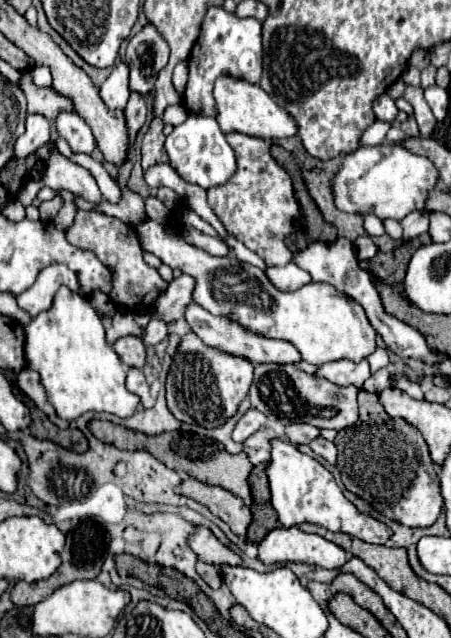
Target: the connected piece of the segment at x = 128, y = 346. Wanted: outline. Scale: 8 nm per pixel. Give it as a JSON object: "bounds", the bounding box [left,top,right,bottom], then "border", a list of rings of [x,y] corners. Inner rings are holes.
{"bounds":[114,336,146,368],"border":[[[134,336],[118,338],[114,342],[114,350],[126,366],[142,368],[146,364],[146,346],[140,338],[134,338]]]}

